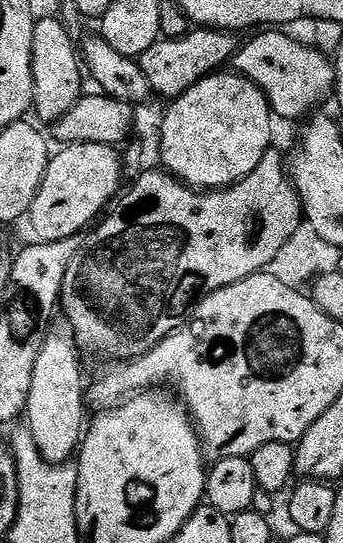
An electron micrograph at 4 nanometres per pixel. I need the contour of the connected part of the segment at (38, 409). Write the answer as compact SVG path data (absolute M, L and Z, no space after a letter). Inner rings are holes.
M65 320L55 321L43 342L32 372L32 384L25 408L24 420L41 457L53 464L67 463L81 445L86 417L86 382L82 380L80 352L74 331Z

